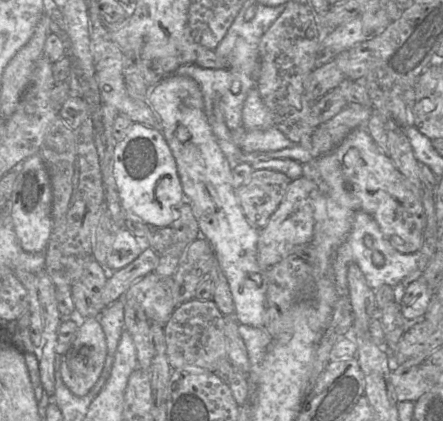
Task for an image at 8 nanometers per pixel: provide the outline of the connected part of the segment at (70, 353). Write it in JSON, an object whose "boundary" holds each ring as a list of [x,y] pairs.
{"boundary":[[[80,319],[75,338],[61,358],[62,379],[72,394],[83,397],[90,392],[106,356],[106,337],[99,319]]]}

